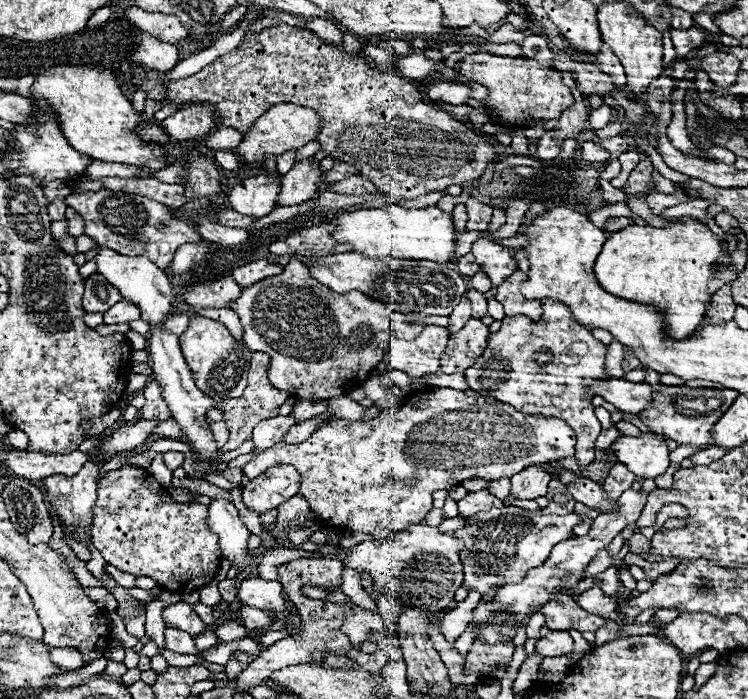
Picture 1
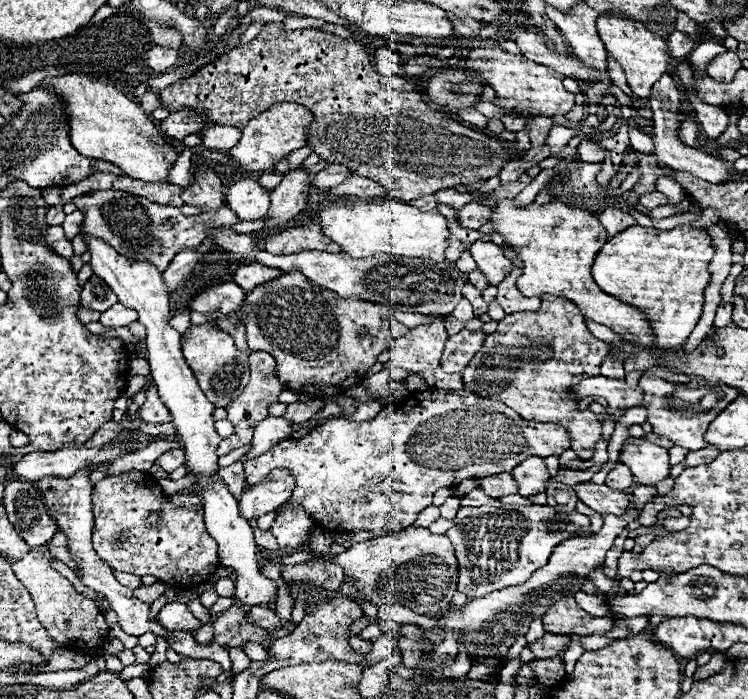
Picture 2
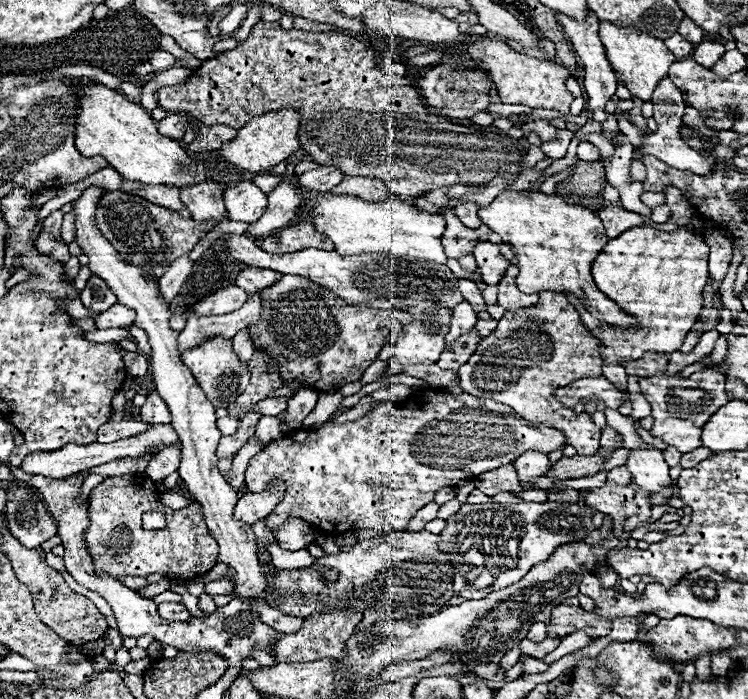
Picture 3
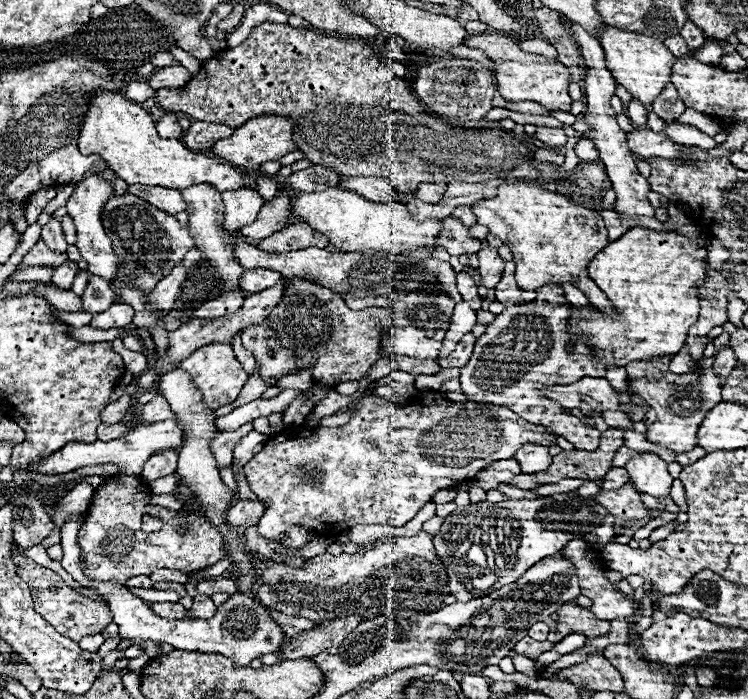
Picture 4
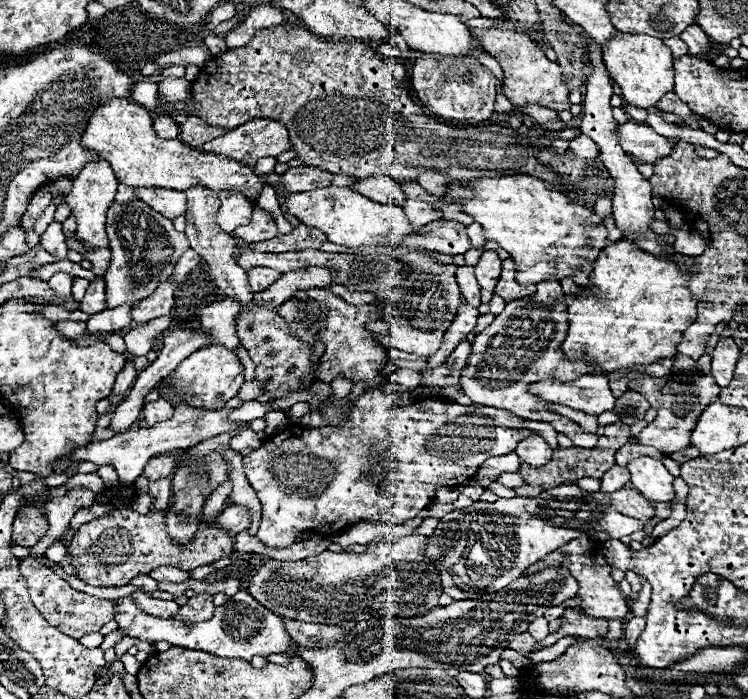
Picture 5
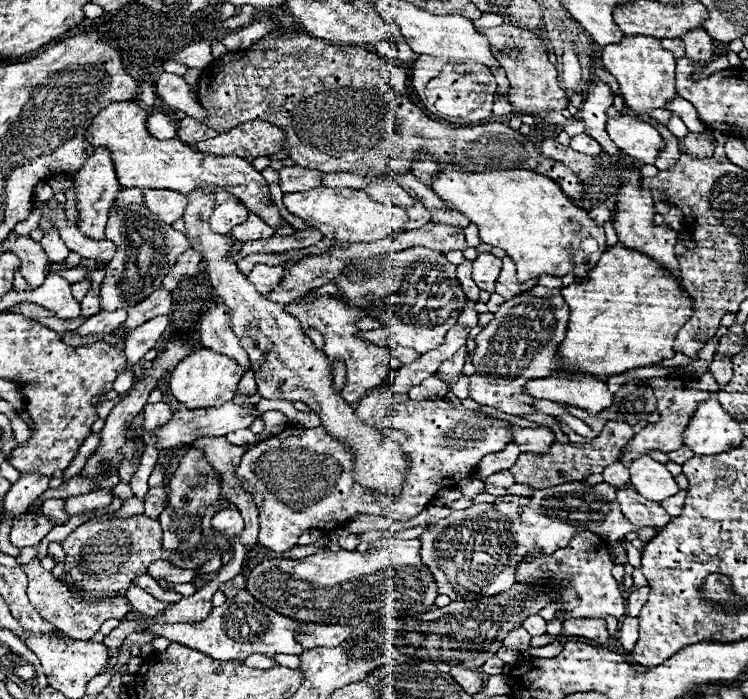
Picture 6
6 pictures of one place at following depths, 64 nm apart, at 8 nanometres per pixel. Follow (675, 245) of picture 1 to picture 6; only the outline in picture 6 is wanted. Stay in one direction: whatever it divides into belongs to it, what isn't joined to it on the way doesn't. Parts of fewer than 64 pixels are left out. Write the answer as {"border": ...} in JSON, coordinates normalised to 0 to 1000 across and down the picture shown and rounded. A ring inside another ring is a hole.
{"border":[[[832,349],[810,355],[783,401],[751,412],[751,426],[762,441],[762,461],[746,512],[791,538],[824,538],[898,512],[901,484],[928,446],[928,435],[893,386]]]}

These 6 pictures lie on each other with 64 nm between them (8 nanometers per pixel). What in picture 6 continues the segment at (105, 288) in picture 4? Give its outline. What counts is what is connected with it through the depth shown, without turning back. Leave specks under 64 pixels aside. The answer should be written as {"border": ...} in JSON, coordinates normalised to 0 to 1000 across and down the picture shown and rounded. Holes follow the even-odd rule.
{"border":[[[118,415],[107,435],[110,435],[110,452],[112,455],[126,452],[128,446],[134,446],[134,418],[131,415]]]}

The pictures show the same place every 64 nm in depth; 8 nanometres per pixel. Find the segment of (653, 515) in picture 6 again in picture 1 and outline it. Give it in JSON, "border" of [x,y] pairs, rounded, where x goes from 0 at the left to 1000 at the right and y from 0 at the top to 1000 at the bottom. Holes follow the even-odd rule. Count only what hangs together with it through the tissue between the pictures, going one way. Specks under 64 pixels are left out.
{"border":[[[773,684],[773,687],[762,690],[762,692],[757,692],[757,701],[762,701],[762,710],[770,718],[778,718],[783,724],[799,727],[805,732],[818,732],[824,727],[824,718],[816,718],[807,710],[805,695],[791,690],[791,687],[786,687],[786,684]]]}

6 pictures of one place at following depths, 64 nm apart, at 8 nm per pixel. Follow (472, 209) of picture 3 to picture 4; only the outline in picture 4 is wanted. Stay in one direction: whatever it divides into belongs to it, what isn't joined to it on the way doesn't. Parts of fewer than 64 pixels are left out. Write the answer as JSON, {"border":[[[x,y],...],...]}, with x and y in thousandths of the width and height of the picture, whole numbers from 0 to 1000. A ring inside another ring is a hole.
{"border":[[[612,295],[604,300],[604,309],[618,315],[623,323],[634,323],[636,320],[636,309],[631,303],[631,295]]]}

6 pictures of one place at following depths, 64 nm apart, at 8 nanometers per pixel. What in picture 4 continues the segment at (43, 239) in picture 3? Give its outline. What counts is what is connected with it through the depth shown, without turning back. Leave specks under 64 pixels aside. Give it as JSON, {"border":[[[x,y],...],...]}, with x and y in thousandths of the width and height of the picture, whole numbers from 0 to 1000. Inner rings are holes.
{"border":[[[53,343],[29,372],[29,381],[72,381],[78,383],[80,378],[86,378],[91,372],[88,361],[75,361],[67,358],[59,343]]]}

